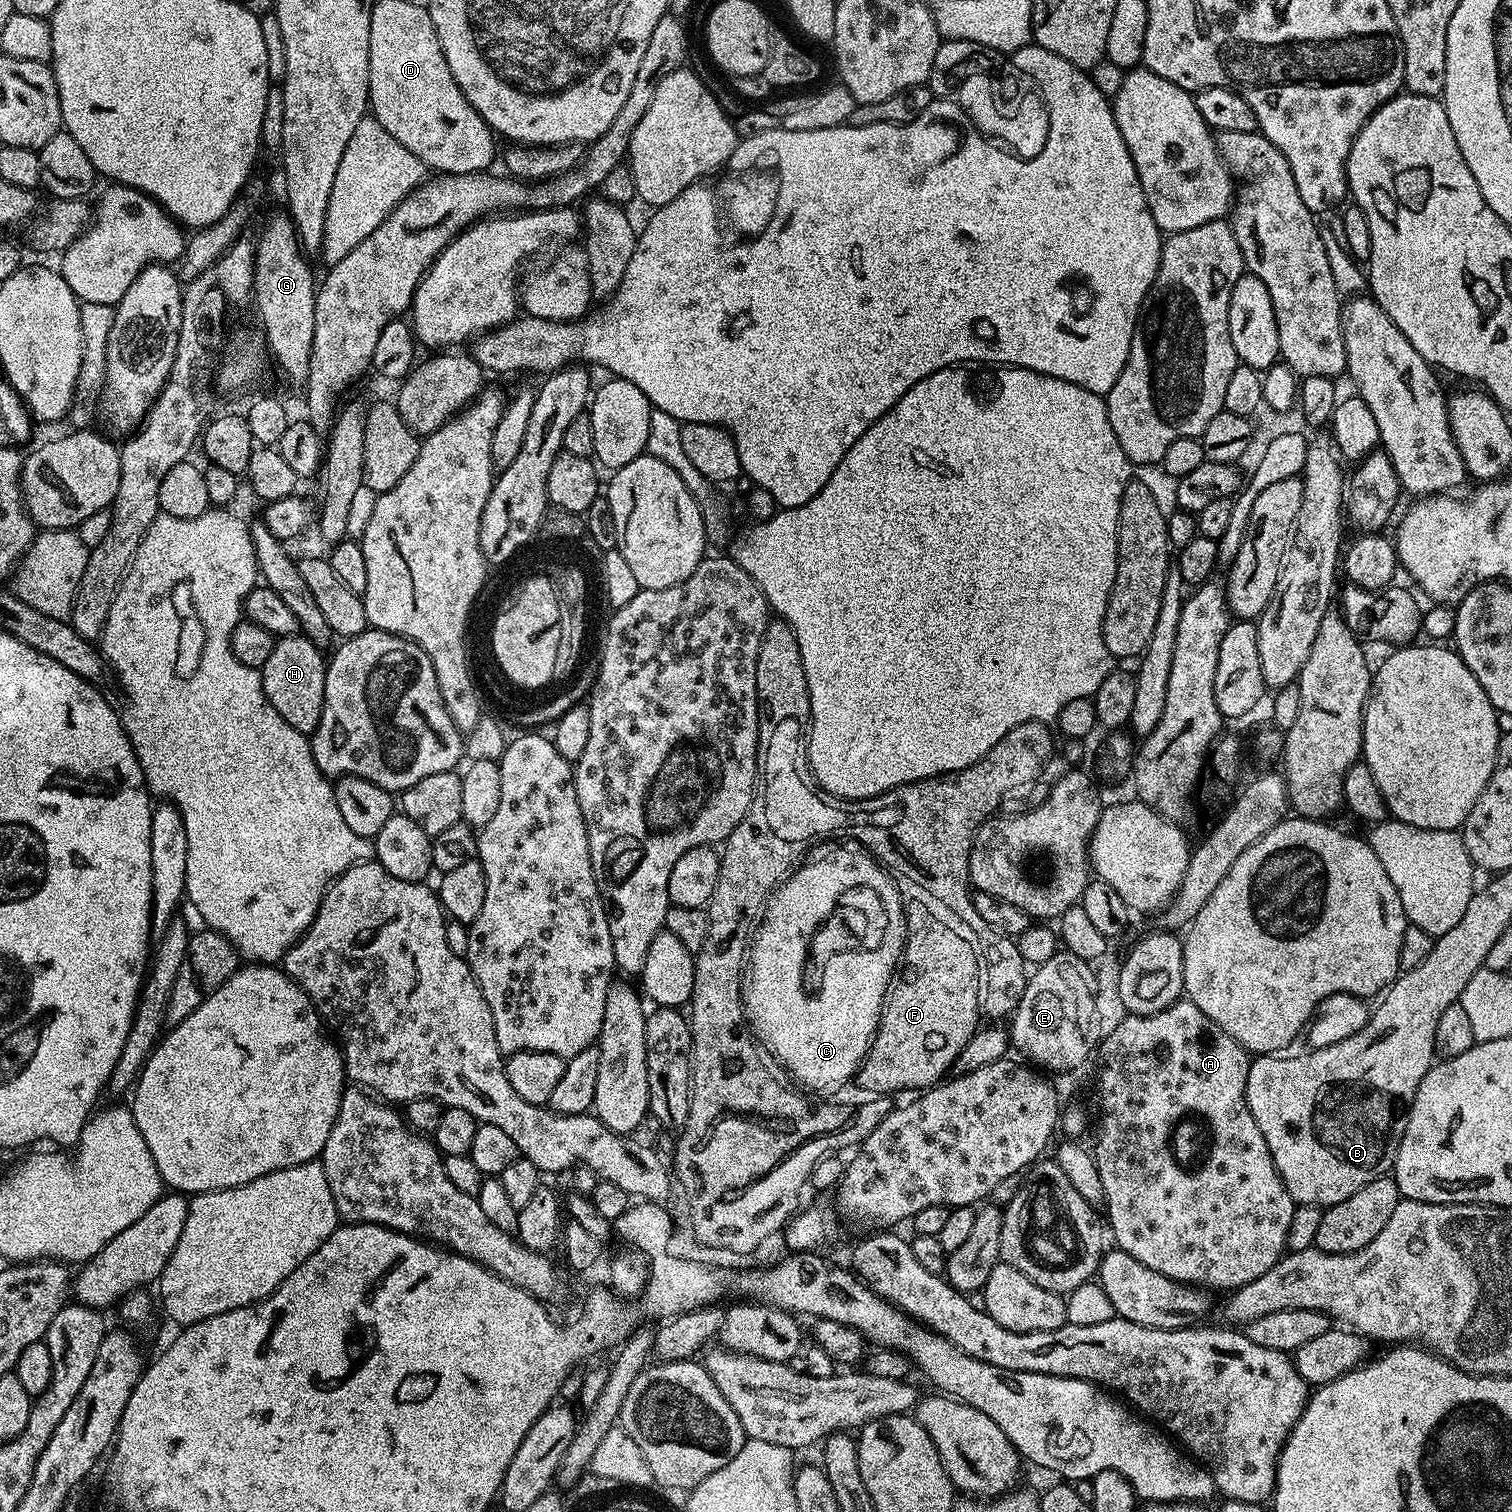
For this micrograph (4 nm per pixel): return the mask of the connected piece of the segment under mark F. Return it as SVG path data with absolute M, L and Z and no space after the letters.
M910 899L906 904L906 939L902 953L902 963L899 965L898 971L893 975L892 981L888 984L888 989L884 995L884 1009L880 1011L880 1024L876 1028L876 1034L872 1038L868 1054L864 1058L864 1063L860 1065L860 1071L858 1073L858 1081L860 1080L861 1086L868 1091L868 1094L893 1094L892 1092L900 1092L903 1088L924 1090L941 1083L945 1079L946 1073L951 1069L954 1058L958 1058L962 1046L966 1046L966 1042L970 1042L970 1038L978 1031L976 1019L981 1019L982 1013L980 1011L980 1003L978 1002L977 945L955 923L952 923L953 925L947 924L939 916L941 913L931 903L928 904L923 904L920 900L911 901Z

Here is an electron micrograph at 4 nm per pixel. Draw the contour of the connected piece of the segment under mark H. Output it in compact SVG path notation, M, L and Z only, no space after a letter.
M303 634L281 636L270 658L266 658L260 672L264 693L268 700L294 726L294 730L311 734L322 718L324 687L326 686L326 656L312 640Z

